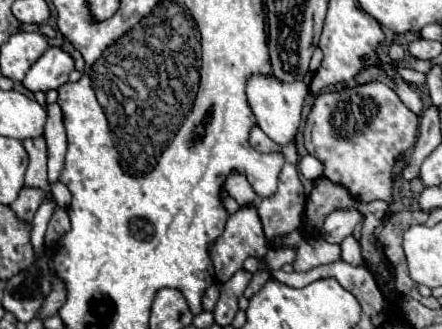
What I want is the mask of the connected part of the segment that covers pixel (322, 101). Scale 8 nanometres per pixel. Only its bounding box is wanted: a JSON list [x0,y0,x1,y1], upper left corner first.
[304,83,418,203]

